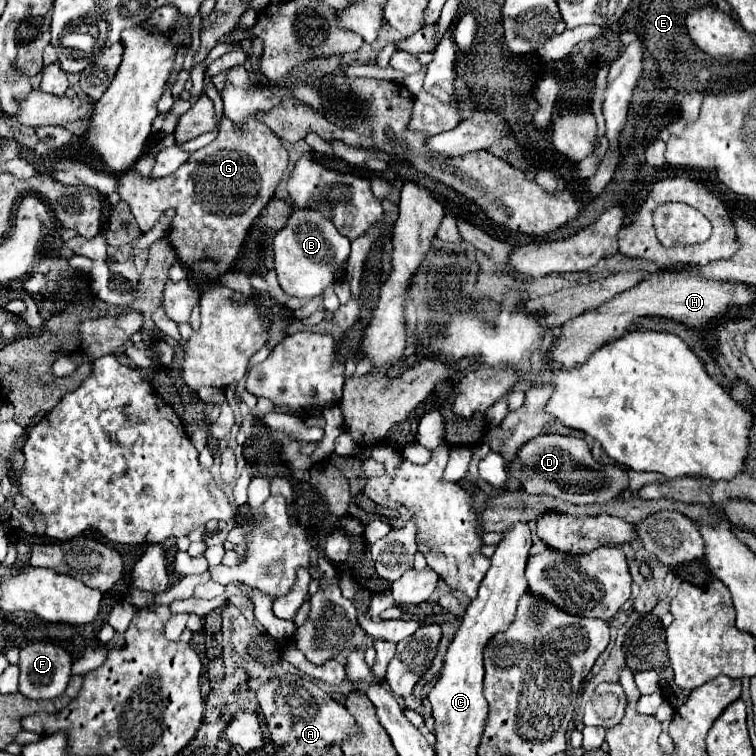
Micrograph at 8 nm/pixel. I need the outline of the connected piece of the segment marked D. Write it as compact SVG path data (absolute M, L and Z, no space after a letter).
M542 434L524 442L510 462L508 474L520 482L526 494L552 496L570 504L610 502L626 488L626 470L598 466L582 438L568 438L560 434Z

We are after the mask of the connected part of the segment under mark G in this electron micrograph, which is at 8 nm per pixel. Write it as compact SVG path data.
M224 118L216 140L192 152L190 160L170 176L150 180L136 172L136 168L112 176L118 180L118 194L130 206L142 232L152 230L172 206L176 216L168 230L168 242L178 260L194 278L218 280L238 264L244 240L254 220L272 200L284 170L286 148L266 124L254 122L246 132L234 132L230 120Z

